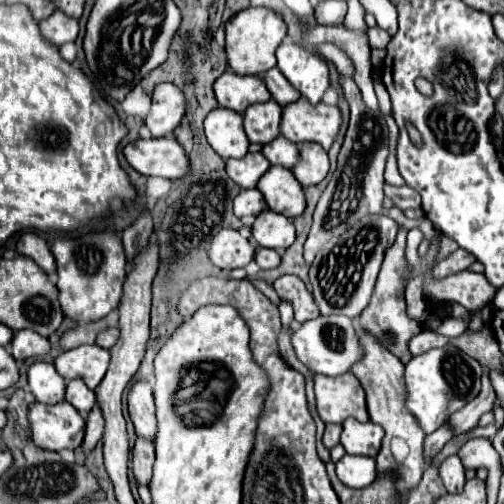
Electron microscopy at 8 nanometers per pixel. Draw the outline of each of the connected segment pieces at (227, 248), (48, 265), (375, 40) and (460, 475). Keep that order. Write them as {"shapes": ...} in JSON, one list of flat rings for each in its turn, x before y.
{"shapes":[[[226,228,216,234,210,246,210,260,222,270,244,268,254,260,254,246,238,230]],[[26,232,26,234,20,236,20,240,18,240,16,246,18,246,18,254,32,258,46,274,54,274,56,272,54,256,52,256,46,240,42,240,40,236]],[[370,28,368,30,368,38,370,38,370,46,372,48,386,48,388,42,390,42,390,34,382,28]],[[450,456,440,464,440,478,448,492,456,494,464,488,464,466,458,456]]]}

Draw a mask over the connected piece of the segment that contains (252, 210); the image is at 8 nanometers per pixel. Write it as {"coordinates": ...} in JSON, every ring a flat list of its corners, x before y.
{"coordinates":[[252,188,252,190,242,190,236,198,234,198,234,214,238,214,238,218,244,216,258,216,262,210,266,208,266,200,260,194,260,190]]}

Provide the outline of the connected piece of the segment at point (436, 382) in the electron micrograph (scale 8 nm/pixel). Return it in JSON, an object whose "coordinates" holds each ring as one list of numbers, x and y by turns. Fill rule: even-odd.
{"coordinates":[[454,346,432,348,420,356,414,356,406,364,406,388,408,388,408,410,418,418,426,434,438,430,448,422,450,414,466,406,480,392,482,366]]}

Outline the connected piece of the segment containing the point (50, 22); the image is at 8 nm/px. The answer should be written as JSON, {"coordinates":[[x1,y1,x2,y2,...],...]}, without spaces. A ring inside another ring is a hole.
{"coordinates":[[56,10,50,18,40,22,42,36,50,40,56,46,62,46,66,42,74,42,78,36,78,20,66,16,62,10]]}

